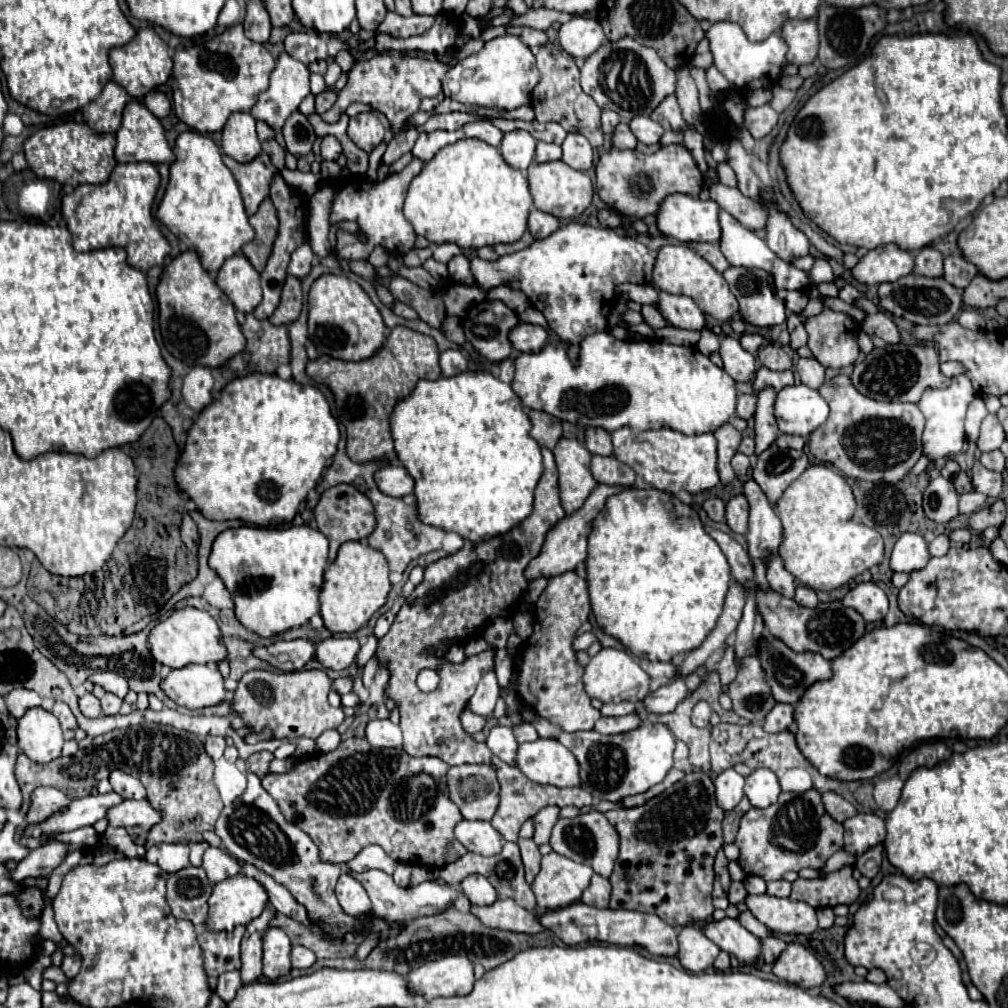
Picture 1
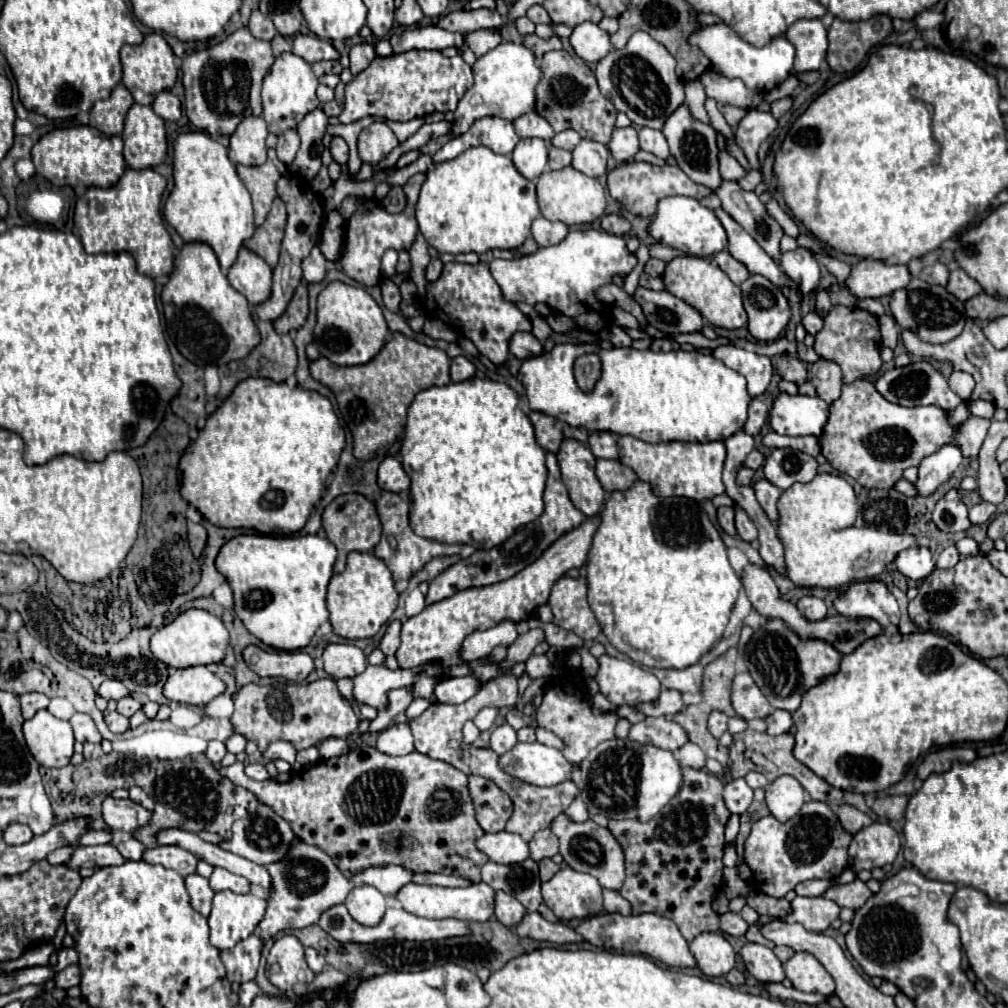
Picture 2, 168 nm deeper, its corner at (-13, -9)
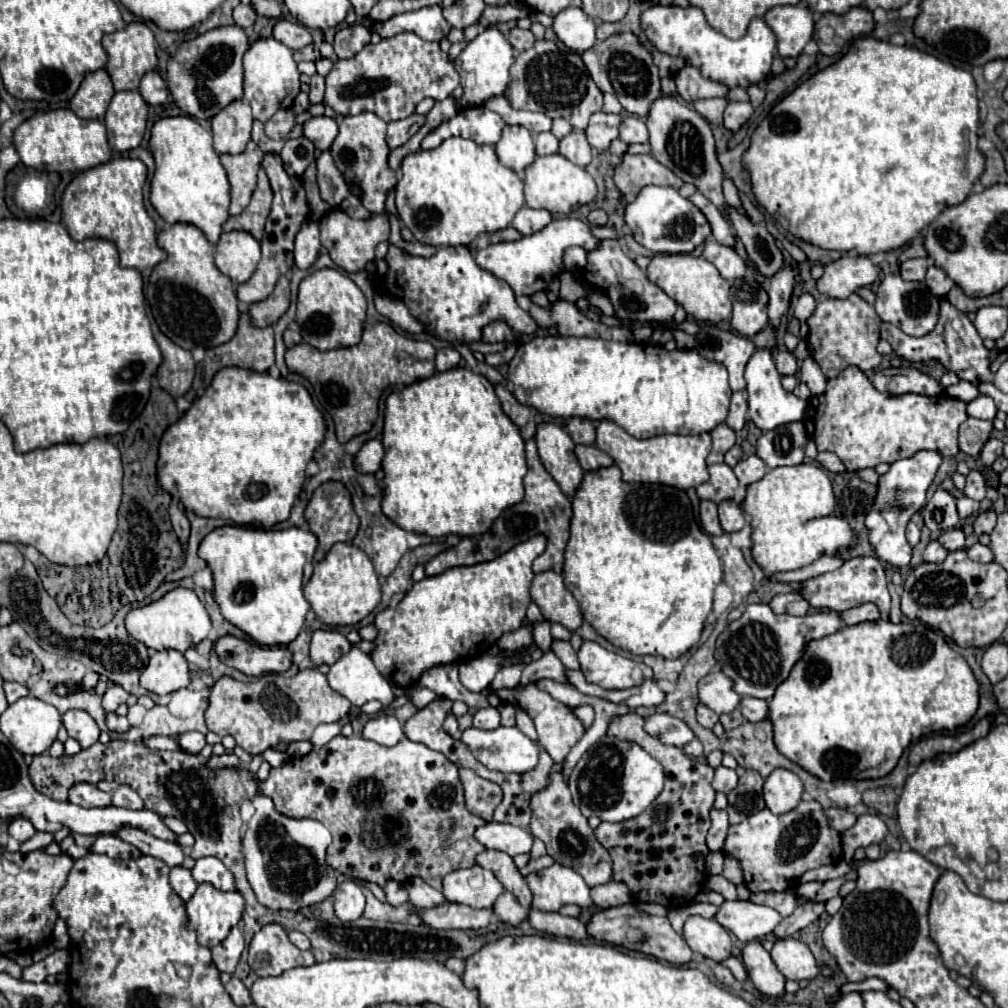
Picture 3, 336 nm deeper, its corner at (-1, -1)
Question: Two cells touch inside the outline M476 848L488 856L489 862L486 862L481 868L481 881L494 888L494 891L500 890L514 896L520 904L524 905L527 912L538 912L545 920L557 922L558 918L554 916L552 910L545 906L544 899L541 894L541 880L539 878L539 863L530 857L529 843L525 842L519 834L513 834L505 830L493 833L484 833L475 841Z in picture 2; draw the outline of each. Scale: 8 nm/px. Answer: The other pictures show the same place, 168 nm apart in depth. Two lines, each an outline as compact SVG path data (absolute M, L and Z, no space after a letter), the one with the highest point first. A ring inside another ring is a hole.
M505 830L484 833L475 841L476 848L496 864L512 865L523 862L530 857L529 843L519 834Z
M532 857L523 862L502 865L486 862L481 868L481 881L494 888L514 896L527 912L538 912L545 920L557 922L552 910L545 906L541 894L539 863Z

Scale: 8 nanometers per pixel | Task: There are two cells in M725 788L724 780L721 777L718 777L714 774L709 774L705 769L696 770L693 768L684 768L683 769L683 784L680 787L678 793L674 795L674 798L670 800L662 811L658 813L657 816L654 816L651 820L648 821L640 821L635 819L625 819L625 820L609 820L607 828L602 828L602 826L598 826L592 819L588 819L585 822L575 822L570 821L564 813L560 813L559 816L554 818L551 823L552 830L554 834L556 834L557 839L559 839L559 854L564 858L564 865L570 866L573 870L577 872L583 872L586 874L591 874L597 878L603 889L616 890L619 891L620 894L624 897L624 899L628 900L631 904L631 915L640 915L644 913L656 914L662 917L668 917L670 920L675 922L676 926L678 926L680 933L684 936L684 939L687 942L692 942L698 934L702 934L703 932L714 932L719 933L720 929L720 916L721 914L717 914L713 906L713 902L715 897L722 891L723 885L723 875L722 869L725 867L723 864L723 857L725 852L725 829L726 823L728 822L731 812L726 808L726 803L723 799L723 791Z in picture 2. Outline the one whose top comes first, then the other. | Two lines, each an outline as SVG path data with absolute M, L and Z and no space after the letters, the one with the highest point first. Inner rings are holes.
M683 769L683 784L674 798L651 820L609 820L608 830L618 840L625 854L625 879L620 894L631 904L631 915L644 913L668 917L678 926L687 942L703 932L719 933L720 916L713 906L715 897L722 891L725 829L731 812L723 799L724 780L705 769Z
M564 813L556 816L551 826L559 839L559 854L564 858L564 865L577 872L595 876L603 889L620 891L625 879L625 854L608 827L602 828L592 819L581 823L570 821Z

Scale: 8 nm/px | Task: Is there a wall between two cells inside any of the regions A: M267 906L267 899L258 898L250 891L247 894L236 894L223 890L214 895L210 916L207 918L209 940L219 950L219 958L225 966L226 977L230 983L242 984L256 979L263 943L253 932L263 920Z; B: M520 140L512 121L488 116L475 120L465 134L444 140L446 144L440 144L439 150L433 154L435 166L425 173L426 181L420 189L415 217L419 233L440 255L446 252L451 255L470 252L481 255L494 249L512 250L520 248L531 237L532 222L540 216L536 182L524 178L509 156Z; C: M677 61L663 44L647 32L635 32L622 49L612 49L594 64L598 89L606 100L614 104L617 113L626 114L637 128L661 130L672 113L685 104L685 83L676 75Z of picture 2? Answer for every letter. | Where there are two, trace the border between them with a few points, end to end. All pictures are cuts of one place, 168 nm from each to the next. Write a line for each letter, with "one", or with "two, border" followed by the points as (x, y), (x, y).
A: two, border (252, 934), (243, 937), (232, 947), (219, 951)
B: two, border (508, 155), (497, 153), (483, 145), (475, 145), (468, 147), (451, 159), (435, 164)
C: one

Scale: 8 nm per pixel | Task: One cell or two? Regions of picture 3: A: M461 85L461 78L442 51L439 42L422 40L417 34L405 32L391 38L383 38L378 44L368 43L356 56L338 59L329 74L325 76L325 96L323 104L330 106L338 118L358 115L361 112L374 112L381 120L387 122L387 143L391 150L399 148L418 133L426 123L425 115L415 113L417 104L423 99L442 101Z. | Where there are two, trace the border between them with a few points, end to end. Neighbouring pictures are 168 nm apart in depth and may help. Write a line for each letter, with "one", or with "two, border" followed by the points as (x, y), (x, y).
A: two, border (415, 113), (401, 118), (387, 122)

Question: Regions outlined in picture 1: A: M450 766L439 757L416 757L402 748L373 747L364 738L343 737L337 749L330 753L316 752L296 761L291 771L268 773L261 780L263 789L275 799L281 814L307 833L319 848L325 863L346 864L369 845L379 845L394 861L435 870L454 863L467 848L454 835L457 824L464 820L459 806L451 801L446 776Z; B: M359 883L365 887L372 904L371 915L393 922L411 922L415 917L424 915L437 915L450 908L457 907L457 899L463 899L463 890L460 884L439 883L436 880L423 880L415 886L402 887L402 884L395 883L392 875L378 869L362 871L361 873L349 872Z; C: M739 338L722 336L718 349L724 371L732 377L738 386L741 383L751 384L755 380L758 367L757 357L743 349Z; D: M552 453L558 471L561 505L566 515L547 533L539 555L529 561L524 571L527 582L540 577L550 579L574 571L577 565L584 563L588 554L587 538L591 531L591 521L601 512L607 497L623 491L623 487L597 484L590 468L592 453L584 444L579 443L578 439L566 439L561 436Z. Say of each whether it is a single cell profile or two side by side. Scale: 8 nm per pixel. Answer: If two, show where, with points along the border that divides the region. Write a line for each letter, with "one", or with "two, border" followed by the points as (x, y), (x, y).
A: one
B: one
C: one
D: two, border (597, 484), (580, 507), (566, 514)

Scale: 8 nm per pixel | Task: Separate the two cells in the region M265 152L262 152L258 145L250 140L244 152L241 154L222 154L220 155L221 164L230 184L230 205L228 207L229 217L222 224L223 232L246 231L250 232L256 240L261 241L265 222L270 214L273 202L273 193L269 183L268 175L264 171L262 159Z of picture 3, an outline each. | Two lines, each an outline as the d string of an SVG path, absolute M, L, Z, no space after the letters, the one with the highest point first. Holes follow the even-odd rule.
M250 140L241 154L220 155L221 164L230 184L229 215L240 215L250 203L257 185L257 173L265 152Z
M260 167L257 173L256 189L252 193L250 203L243 212L240 212L240 215L229 215L226 222L222 224L222 231L250 232L256 240L261 241L272 202L273 193L268 175L263 167Z

